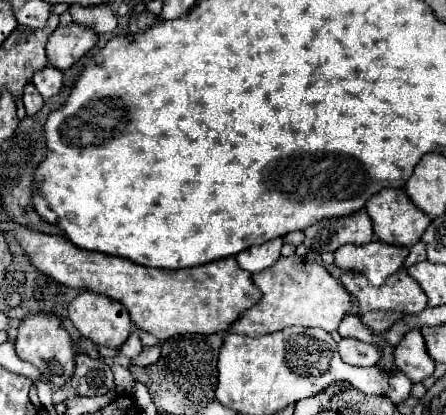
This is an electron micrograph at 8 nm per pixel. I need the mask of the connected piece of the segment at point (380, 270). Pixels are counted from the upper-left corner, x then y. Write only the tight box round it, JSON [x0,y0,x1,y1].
[335,240,409,286]

